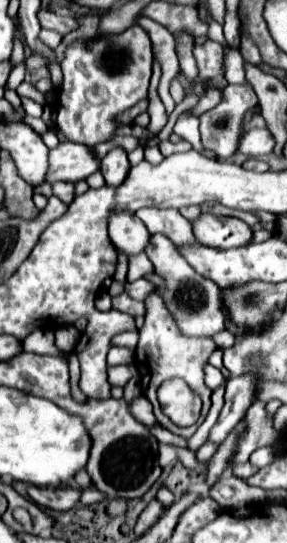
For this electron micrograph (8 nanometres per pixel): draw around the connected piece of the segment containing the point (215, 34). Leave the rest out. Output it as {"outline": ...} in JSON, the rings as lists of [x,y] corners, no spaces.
{"outline":[[[208,20],[208,37],[212,40],[221,42],[224,46],[224,59],[226,58],[227,53],[230,50],[230,46],[227,44],[224,34],[223,34],[223,26],[217,23],[214,20]]]}

